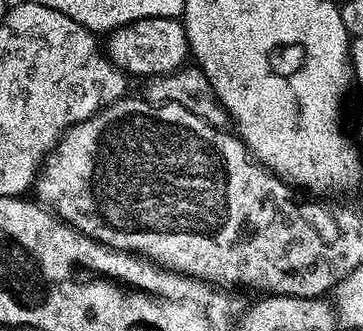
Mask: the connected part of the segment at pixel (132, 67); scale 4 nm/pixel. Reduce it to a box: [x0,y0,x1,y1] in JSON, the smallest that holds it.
[106,17,190,78]

